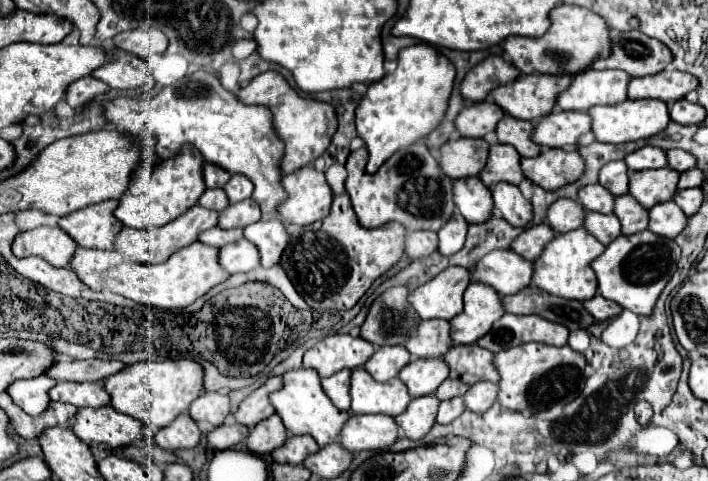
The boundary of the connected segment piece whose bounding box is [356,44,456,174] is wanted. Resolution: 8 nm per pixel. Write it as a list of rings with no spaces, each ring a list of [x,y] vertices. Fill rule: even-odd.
[[[428,44],[404,48],[398,56],[398,68],[380,82],[368,86],[366,96],[356,108],[358,136],[368,148],[368,172],[376,172],[394,152],[426,138],[442,122],[456,78],[454,64]]]

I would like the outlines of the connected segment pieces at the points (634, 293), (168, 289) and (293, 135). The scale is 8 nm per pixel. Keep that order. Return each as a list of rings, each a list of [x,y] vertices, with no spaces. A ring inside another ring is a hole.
[[[650,230],[632,234],[632,236],[618,236],[606,250],[592,262],[592,268],[598,276],[598,292],[616,304],[620,304],[626,310],[632,310],[634,314],[648,316],[662,294],[664,286],[672,278],[672,274],[678,268],[680,260],[680,246],[670,240],[656,236]]]
[[[194,242],[174,252],[166,262],[154,264],[154,266],[136,262],[128,256],[122,255],[122,258],[122,263],[118,268],[112,268],[104,274],[106,288],[134,302],[142,302],[146,306],[156,306],[156,308],[166,308],[166,310],[190,306],[200,296],[204,296],[210,288],[222,284],[228,278],[228,272],[220,268],[218,248],[206,246],[202,242]]]
[[[264,72],[264,74],[256,76],[252,82],[248,82],[246,86],[242,86],[236,92],[236,96],[244,104],[260,104],[260,106],[266,106],[266,108],[270,108],[274,112],[274,128],[276,128],[276,134],[286,144],[284,160],[280,164],[284,174],[296,172],[296,170],[312,164],[330,146],[332,136],[336,132],[336,126],[338,126],[334,106],[328,104],[328,102],[318,102],[318,100],[312,100],[312,98],[302,98],[284,80],[282,74],[278,74],[278,72]],[[326,118],[328,118],[328,126],[326,126]]]

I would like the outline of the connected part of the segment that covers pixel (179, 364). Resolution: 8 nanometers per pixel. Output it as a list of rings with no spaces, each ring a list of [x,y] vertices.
[[[165,358],[161,362],[143,361],[104,380],[110,404],[148,426],[152,432],[168,426],[176,416],[188,412],[192,400],[204,392],[204,368],[190,358]]]

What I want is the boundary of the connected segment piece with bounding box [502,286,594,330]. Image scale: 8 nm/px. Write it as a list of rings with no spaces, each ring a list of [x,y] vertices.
[[[528,286],[518,294],[502,298],[506,312],[512,314],[538,314],[546,320],[564,324],[568,330],[588,328],[594,324],[592,314],[578,300],[552,296],[536,286]]]

